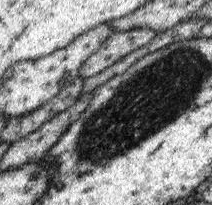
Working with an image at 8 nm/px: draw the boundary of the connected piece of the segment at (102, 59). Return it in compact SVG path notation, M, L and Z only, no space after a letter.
M134 28L128 32L113 33L94 55L84 61L79 71L80 78L96 76L130 52L149 44L157 34L150 28Z

